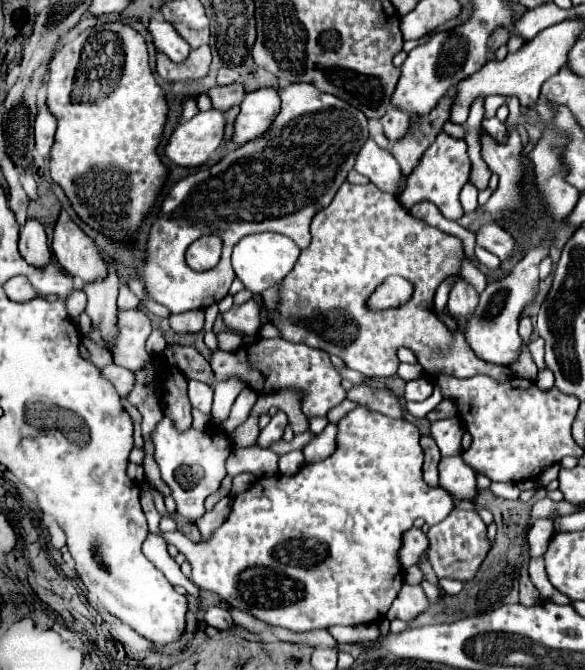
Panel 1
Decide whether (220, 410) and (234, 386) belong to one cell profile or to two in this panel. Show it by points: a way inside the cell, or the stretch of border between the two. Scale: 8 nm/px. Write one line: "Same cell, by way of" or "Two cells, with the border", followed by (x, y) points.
Same cell, by way of (225, 398)

